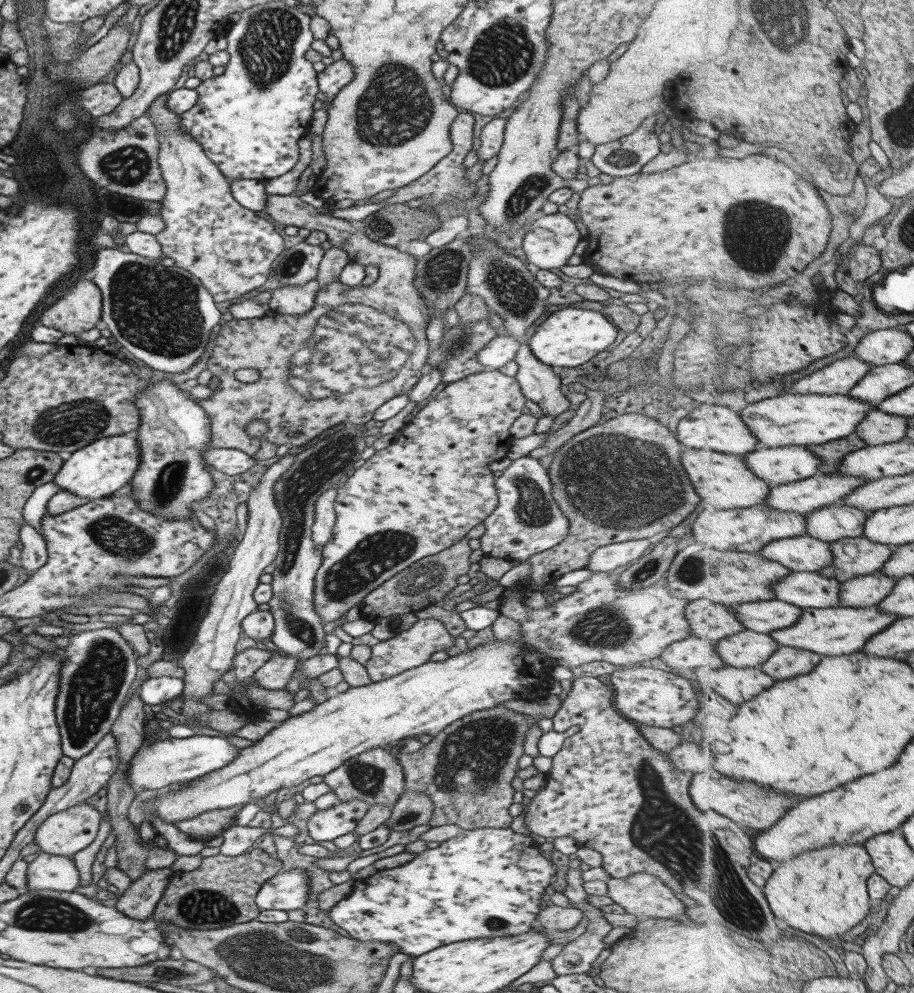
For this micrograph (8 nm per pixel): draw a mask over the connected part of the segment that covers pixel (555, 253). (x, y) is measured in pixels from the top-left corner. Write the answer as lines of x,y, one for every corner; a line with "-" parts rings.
563,213
547,214
547,216
533,220
532,224
526,228
521,246
532,269
539,268
549,271
566,264
567,258
573,254
575,245
581,240
574,221

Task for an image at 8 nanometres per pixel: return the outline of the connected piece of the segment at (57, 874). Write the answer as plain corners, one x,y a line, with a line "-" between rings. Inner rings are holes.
39,850
39,855
27,865
27,886
21,891
33,889
72,891
78,882
79,875
72,857

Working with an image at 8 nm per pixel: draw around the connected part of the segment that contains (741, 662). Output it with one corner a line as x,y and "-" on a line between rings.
753,630
735,633
717,641
717,652
727,665
737,668
759,667
779,648
779,642
769,634

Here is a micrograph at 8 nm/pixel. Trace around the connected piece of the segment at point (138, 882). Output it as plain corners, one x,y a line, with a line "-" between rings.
169,867
143,872
143,875
131,881
128,889
117,898
115,910
133,920
145,921
150,918
169,877
173,874

